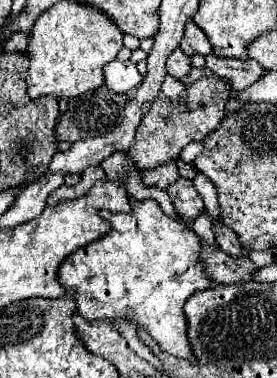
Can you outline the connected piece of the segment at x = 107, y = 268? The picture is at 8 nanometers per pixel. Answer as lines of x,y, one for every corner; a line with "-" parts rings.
154,199
146,201
134,201
130,213
112,213
108,209
100,209
100,215
104,221
110,223
110,231
102,237
96,239
80,249
76,249
72,255
68,255
62,265
58,267
58,281
62,287
76,289
74,299
78,305
78,313
88,319
124,319
130,323
142,325
154,337
154,341
172,355
184,357
184,359
194,359
188,337
186,337
186,317
184,317
184,303
194,291
204,291
210,287
210,279
204,275
202,265
198,261
200,253
200,241
196,233
192,233
182,221
172,219
162,213
160,205

